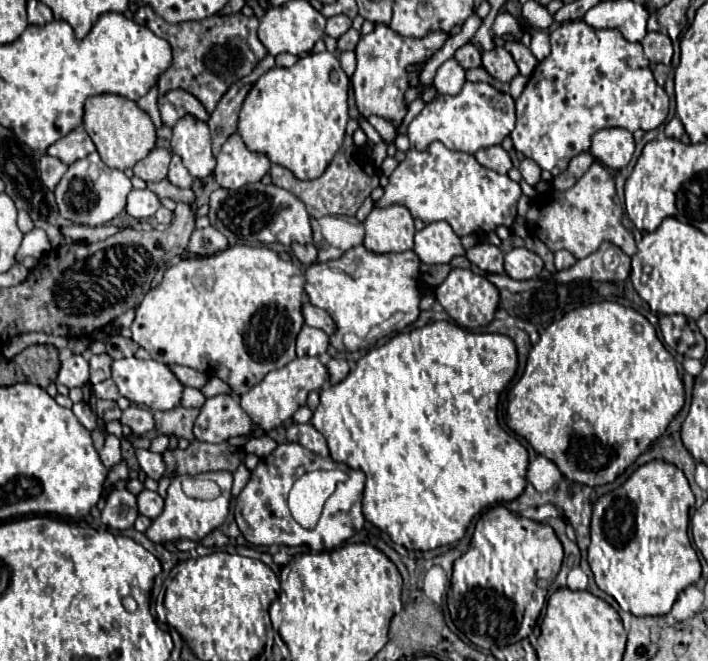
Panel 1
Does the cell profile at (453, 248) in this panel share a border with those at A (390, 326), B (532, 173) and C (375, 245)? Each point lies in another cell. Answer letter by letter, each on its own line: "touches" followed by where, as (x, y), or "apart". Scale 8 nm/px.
A: touches (417, 256)
B: apart
C: touches (413, 240)

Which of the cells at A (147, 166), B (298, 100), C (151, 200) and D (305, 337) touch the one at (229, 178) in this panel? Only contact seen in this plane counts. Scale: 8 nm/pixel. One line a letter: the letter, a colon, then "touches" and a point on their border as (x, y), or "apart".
A: apart
B: touches (254, 150)
C: apart
D: apart

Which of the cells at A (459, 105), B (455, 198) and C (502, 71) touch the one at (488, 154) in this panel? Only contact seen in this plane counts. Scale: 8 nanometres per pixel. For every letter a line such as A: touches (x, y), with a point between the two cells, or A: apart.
A: touches (488, 146)
B: touches (487, 167)
C: apart

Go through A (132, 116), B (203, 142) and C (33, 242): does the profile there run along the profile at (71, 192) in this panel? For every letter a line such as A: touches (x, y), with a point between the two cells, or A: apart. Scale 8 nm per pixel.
A: touches (110, 166)
B: apart
C: apart

